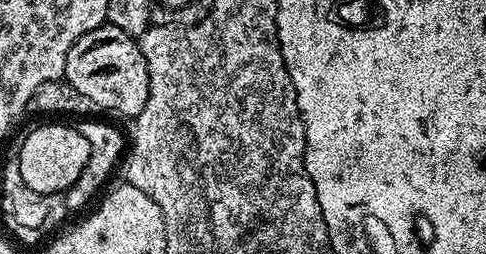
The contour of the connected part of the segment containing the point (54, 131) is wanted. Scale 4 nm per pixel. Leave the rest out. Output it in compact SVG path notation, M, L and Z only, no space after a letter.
M43 123L35 127L23 139L19 147L17 158L21 169L21 181L25 181L27 188L33 193L62 195L70 192L71 186L81 177L85 165L89 161L91 143L85 141L82 130L78 126L70 127L67 123Z

